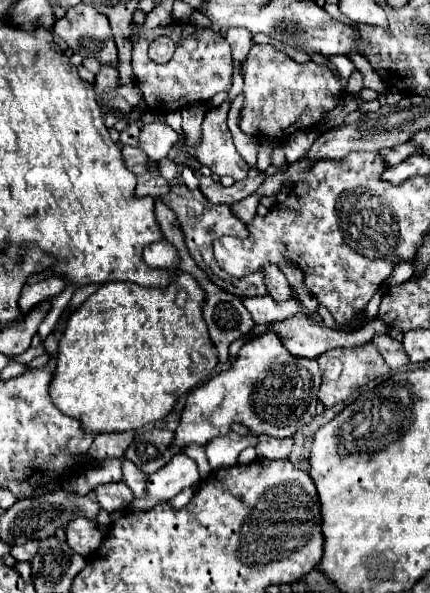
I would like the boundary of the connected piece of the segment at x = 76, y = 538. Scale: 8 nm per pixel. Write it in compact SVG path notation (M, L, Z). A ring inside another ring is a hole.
M75 518L75 522L69 522L65 532L71 550L81 554L83 558L95 554L103 542L103 532L95 522L87 522L87 518Z

